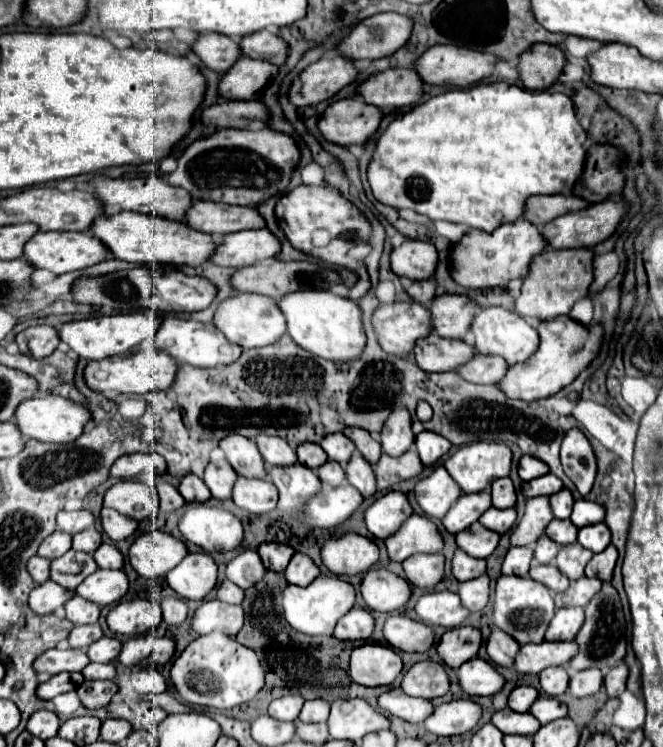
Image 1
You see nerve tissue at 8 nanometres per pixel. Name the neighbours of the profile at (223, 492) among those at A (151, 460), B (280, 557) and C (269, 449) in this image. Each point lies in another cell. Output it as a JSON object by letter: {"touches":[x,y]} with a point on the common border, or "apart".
{"A":"apart","B":"apart","C":"apart"}

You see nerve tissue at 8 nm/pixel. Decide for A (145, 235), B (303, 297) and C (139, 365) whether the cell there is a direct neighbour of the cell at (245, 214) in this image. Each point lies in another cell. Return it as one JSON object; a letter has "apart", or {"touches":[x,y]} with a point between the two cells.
{"A":{"touches":[196,230]},"B":"apart","C":"apart"}

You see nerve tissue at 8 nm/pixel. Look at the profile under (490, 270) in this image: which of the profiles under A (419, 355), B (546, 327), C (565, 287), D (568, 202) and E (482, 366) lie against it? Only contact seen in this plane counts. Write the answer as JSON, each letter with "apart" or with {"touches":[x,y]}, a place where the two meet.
{"A":"apart","B":"apart","C":{"touches":[531,261]},"D":{"touches":[530,222]},"E":"apart"}

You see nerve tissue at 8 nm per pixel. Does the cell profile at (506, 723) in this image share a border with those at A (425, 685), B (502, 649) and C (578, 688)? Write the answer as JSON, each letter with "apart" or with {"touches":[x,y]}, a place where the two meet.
{"A":"apart","B":"apart","C":"apart"}

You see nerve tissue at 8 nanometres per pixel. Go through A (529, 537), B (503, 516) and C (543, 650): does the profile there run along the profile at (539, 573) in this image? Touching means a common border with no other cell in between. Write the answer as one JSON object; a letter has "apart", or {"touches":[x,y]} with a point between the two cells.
{"A":"apart","B":"apart","C":"apart"}

